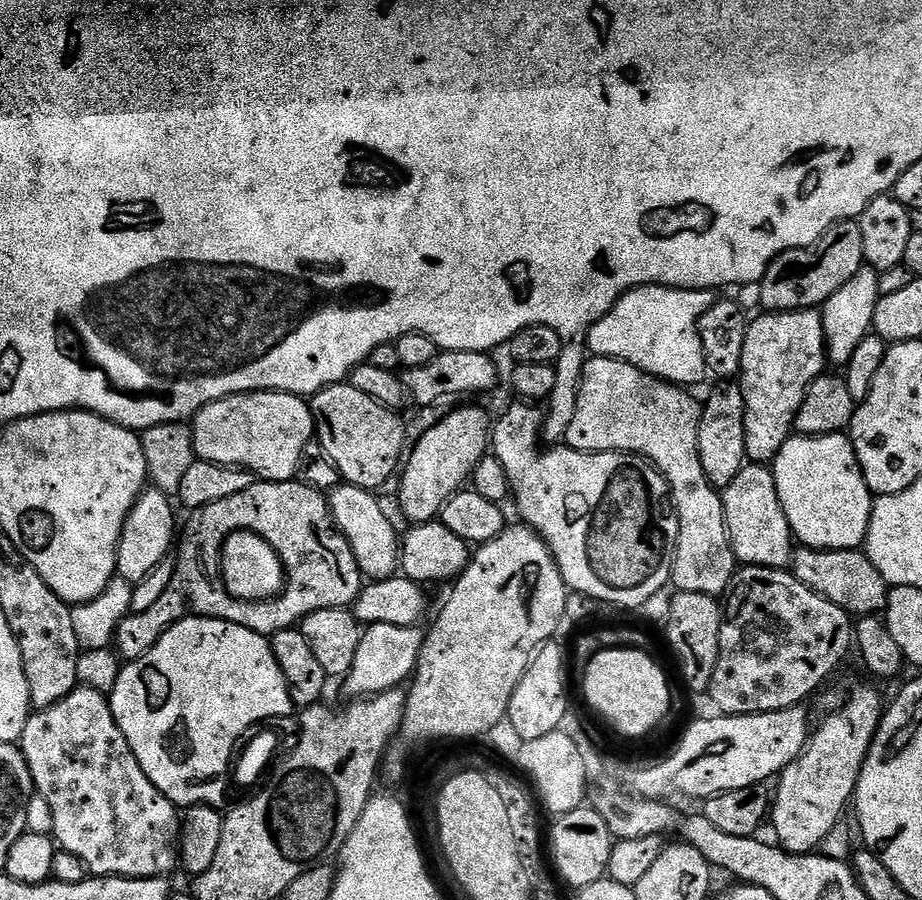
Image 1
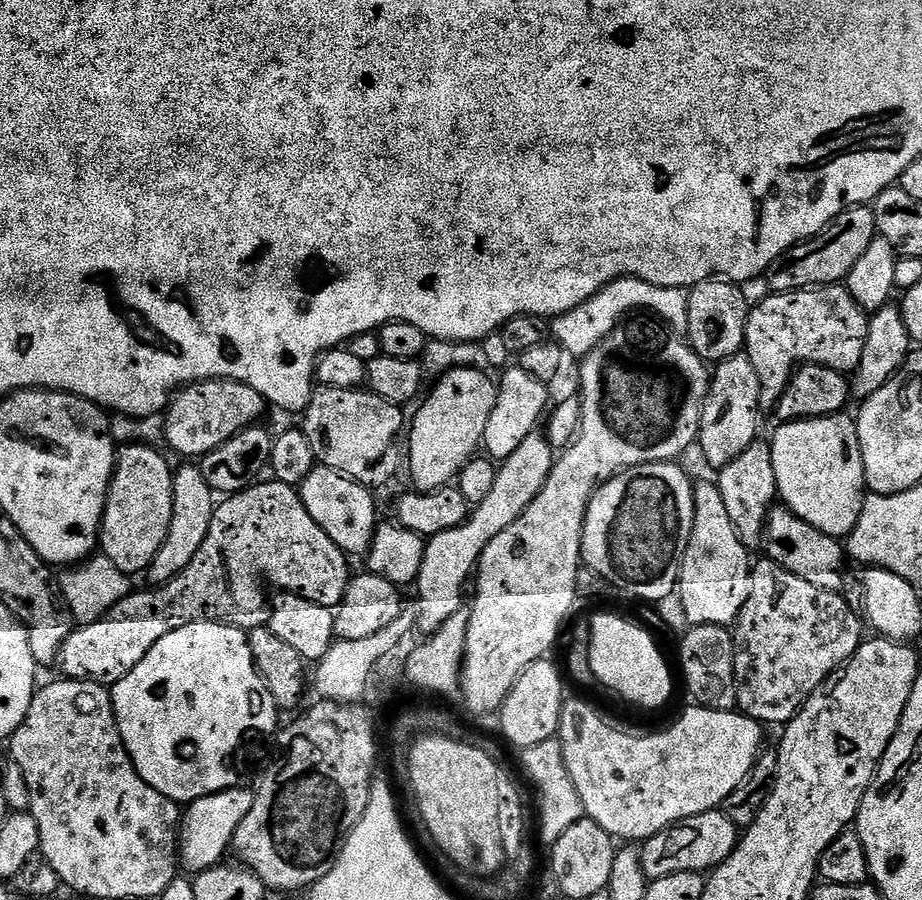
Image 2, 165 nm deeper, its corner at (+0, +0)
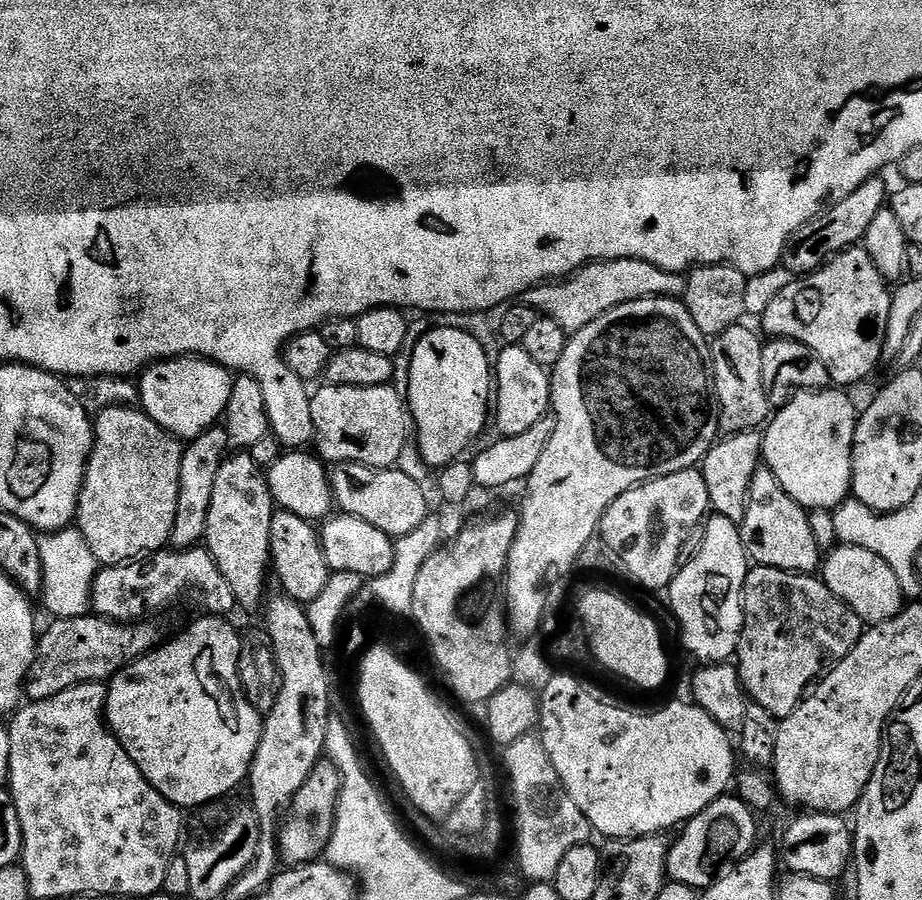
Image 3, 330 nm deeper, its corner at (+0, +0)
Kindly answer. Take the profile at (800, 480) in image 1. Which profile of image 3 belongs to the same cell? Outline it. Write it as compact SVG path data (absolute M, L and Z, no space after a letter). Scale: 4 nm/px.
M832 386L827 390L818 392L800 392L789 402L784 408L779 409L767 421L766 429L763 433L764 438L764 454L763 463L770 470L774 470L774 474L778 474L778 482L782 482L782 490L786 490L786 494L790 494L790 498L794 498L794 502L798 502L804 508L813 509L829 509L835 510L843 500L849 499L852 490L852 447L854 446L854 434L856 433L856 421L858 419L858 408L852 405L852 400L847 396L847 391L841 390L839 387Z

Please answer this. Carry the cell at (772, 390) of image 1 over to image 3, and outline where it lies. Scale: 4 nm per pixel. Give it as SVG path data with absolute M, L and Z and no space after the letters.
M863 246L847 248L841 252L839 256L833 256L823 268L816 272L809 272L801 275L799 278L793 279L790 286L786 286L786 290L782 290L782 294L778 294L778 298L774 298L774 302L770 302L770 306L766 306L762 317L762 332L765 337L779 338L782 340L797 340L806 346L810 346L810 350L814 350L818 354L818 358L822 358L822 362L826 362L826 370L830 370L832 375L832 384L836 386L848 386L844 384L860 384L876 367L879 366L880 360L885 359L884 343L886 342L886 324L890 322L890 302L892 301L892 292L889 285L878 274L878 266L874 266L874 258Z

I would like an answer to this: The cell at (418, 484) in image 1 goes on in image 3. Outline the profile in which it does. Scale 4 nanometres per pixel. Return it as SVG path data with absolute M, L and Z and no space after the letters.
M430 327L423 337L411 345L406 403L414 425L415 447L429 469L445 468L453 460L459 460L465 455L464 447L483 430L487 420L489 423L493 400L494 365L486 358L486 350L482 350L478 338L462 330Z

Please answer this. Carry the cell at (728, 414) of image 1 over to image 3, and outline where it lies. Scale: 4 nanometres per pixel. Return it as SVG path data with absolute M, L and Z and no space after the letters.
M743 323L735 324L730 330L714 337L710 344L712 378L718 397L718 428L724 434L759 429L770 416L766 386L762 382L762 350L765 341L759 331L751 332L744 327Z

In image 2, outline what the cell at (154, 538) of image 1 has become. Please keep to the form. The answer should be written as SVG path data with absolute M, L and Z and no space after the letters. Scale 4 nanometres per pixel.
M129 443L119 449L116 468L104 503L104 517L100 519L99 547L103 555L118 566L118 570L143 573L152 565L154 554L162 550L170 530L170 514L174 514L173 467L155 447Z

